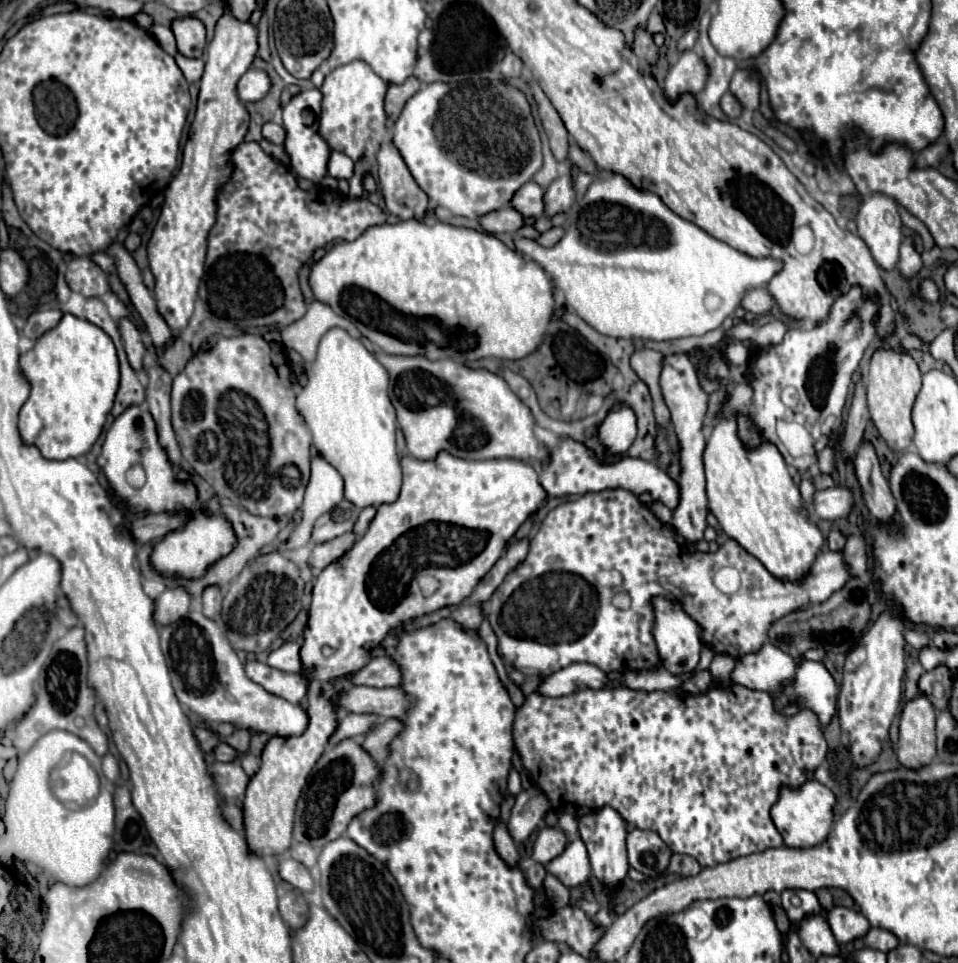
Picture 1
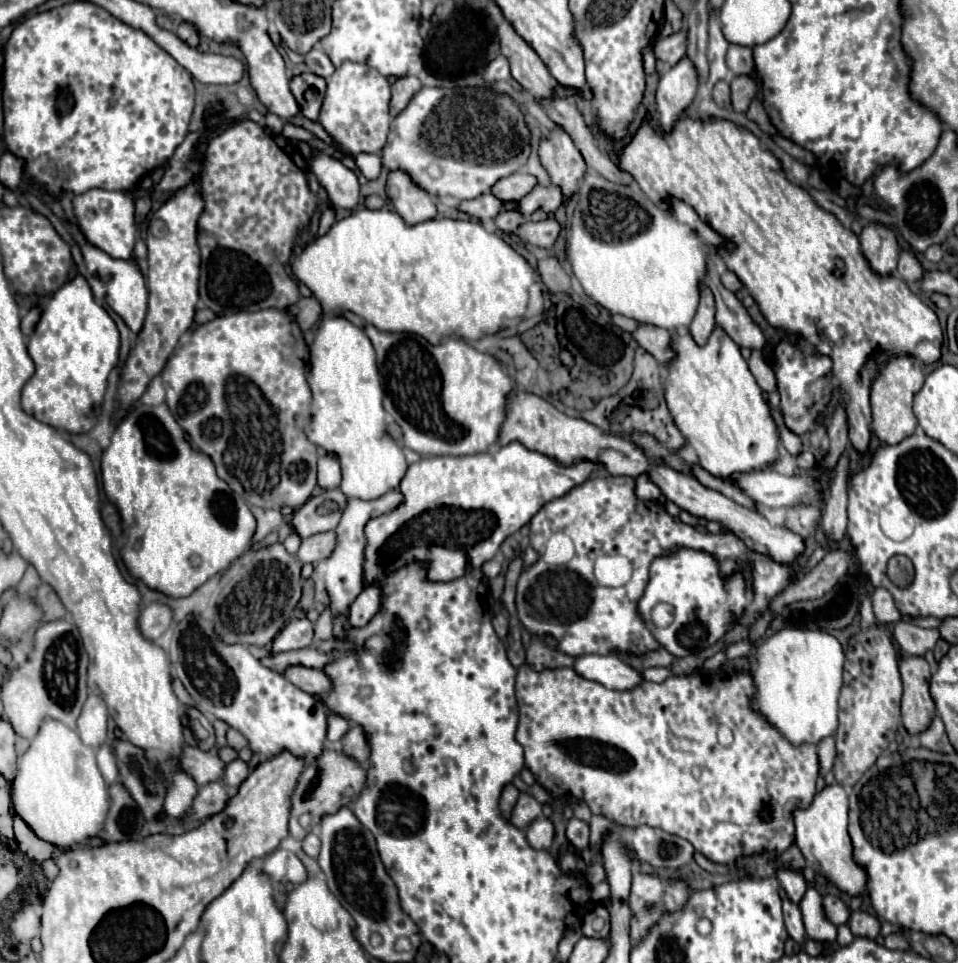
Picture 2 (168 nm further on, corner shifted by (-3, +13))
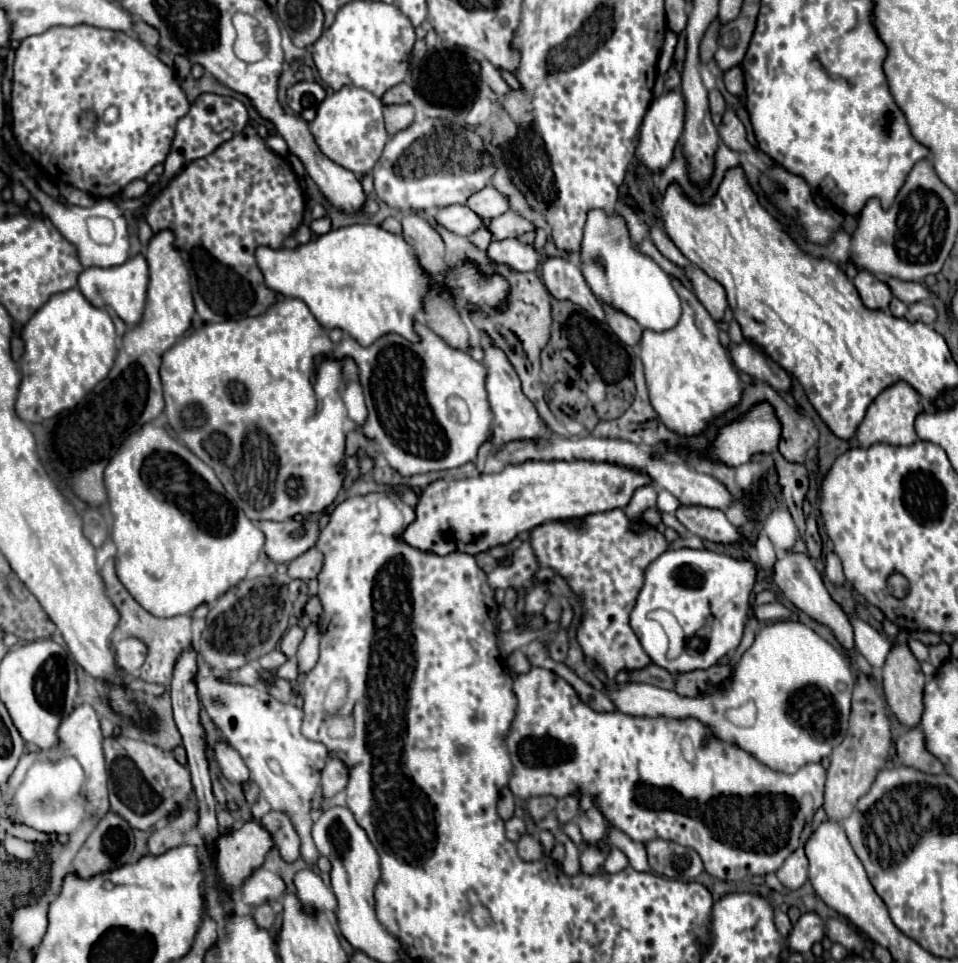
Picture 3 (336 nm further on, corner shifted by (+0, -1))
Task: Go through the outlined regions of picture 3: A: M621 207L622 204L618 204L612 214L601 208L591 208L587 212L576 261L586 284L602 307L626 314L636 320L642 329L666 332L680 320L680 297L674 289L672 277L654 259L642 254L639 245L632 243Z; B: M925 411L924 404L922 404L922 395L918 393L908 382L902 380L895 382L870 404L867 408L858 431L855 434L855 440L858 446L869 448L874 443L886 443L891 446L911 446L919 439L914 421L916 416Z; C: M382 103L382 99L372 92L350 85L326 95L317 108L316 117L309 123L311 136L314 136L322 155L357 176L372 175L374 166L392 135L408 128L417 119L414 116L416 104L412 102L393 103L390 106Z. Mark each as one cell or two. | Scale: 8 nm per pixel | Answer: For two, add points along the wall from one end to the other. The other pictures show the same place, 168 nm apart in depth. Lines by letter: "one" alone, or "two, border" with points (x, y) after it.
A: one
B: one
C: two, border (384, 105), (382, 108), (384, 126), (387, 133), (391, 136)

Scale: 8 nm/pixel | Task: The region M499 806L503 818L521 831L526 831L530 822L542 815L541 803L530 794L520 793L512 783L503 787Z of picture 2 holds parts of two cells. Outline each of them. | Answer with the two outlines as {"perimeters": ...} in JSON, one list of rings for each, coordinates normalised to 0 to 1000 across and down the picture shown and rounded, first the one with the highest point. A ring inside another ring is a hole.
{"perimeters":[[[[534,813],[528,814],[525,817],[522,830],[521,830],[521,837],[523,841],[523,846],[527,852],[532,853],[533,842],[538,838],[538,834],[540,834],[540,830],[542,830],[543,822],[535,816]]],[[[543,823],[540,834],[535,842],[533,842],[532,856],[544,863],[549,863],[553,854],[556,854],[561,848],[566,846],[566,836],[556,827],[550,823]]]]}

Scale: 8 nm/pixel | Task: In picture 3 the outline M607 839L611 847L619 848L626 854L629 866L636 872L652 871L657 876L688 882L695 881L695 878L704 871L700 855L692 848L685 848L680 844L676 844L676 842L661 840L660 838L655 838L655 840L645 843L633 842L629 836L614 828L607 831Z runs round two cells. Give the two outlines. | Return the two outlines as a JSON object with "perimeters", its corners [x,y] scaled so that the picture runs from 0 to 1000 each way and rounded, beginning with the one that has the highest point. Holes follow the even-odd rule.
{"perimeters":[[[[644,861],[634,863],[634,871],[638,880],[646,881],[653,887],[657,899],[664,906],[677,906],[678,898],[674,888],[673,875],[661,874],[657,868]]],[[[684,870],[673,874],[673,882],[678,904],[686,910],[718,916],[735,904],[731,888],[706,874]]]]}

